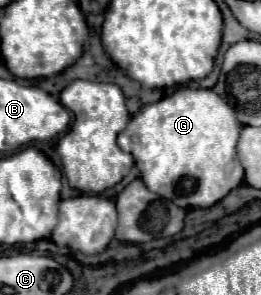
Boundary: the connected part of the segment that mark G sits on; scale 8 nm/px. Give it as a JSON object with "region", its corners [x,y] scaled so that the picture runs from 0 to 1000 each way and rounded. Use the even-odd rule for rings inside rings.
{"region":[[[686,298],[625,339],[540,366],[456,454],[448,488],[517,536],[540,610],[579,651],[655,678],[693,705],[801,705],[931,617],[931,563],[908,549],[900,515],[923,434],[931,427],[908,414],[893,366],[816,305]]]}

